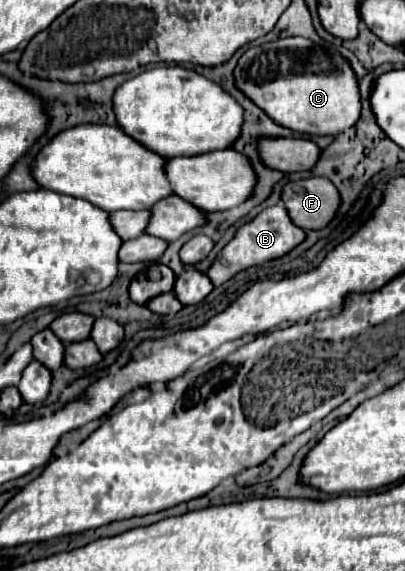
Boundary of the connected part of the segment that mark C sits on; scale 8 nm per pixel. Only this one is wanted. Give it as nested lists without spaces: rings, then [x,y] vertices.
[[[291,36],[249,48],[235,68],[235,84],[277,124],[309,134],[337,136],[355,126],[361,114],[357,76],[349,60],[335,48],[325,48],[309,38]]]

